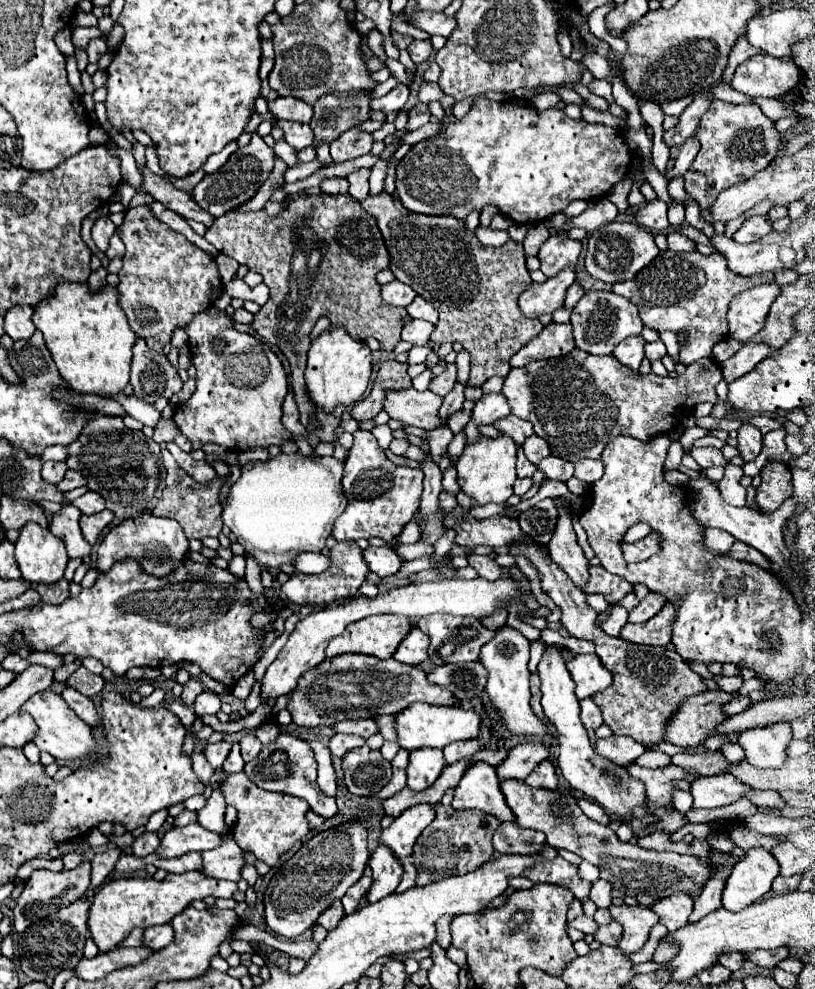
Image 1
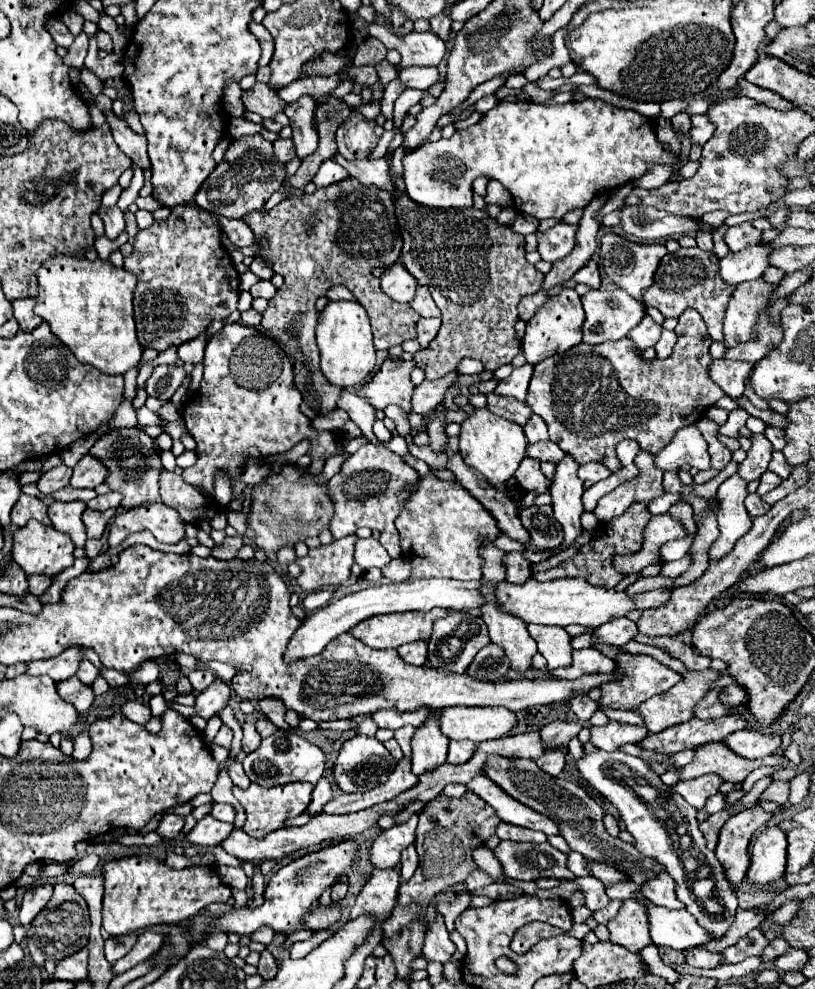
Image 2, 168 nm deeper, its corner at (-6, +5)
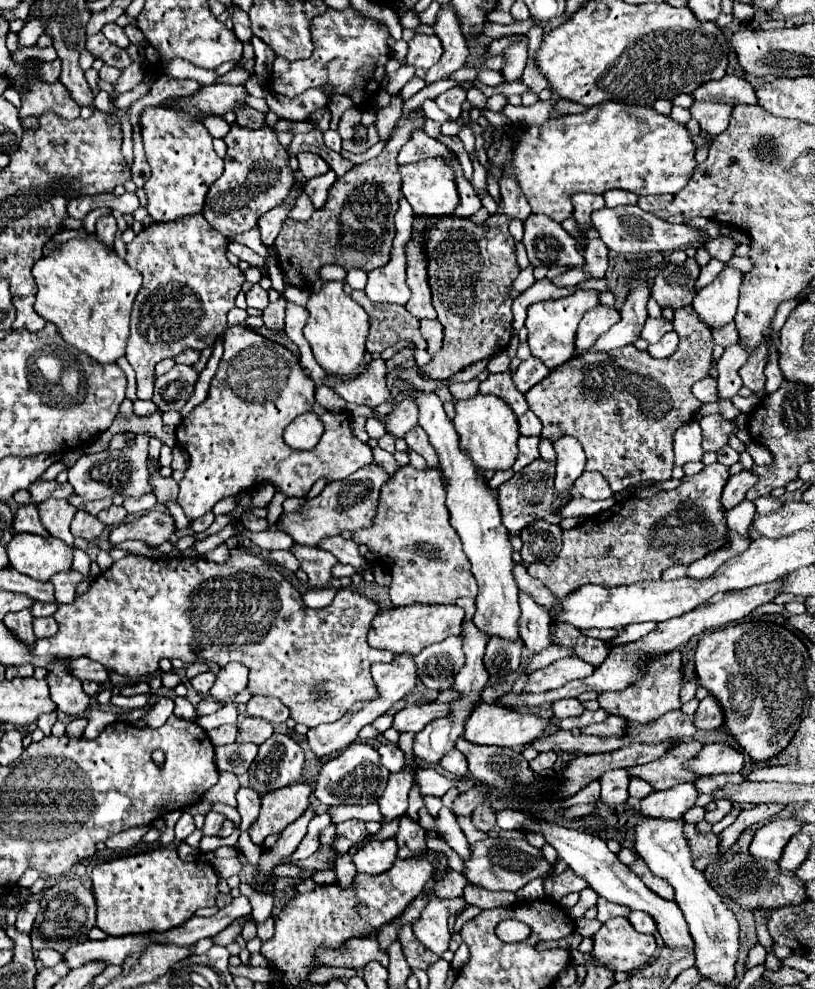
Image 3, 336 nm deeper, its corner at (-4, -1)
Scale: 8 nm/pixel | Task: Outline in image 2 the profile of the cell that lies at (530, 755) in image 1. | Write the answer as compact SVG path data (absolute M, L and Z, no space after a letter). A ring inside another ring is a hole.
M554 720L546 724L540 730L540 734L546 746L560 746L560 744L568 744L574 736L578 736L580 730L582 730L582 724L576 720Z

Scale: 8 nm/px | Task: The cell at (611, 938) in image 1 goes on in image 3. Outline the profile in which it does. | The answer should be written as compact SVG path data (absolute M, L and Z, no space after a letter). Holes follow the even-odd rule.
M598 900L598 920L600 922L606 922L606 920L610 920L610 918L616 918L616 916L628 916L628 912L630 912L630 908L626 908L626 906L618 906L618 904L610 904L608 900Z

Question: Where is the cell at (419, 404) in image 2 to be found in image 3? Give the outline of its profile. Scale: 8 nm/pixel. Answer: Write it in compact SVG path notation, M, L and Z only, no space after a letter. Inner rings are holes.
M412 398L402 400L388 416L386 430L394 434L396 438L402 438L408 430L412 430L418 424L418 402Z

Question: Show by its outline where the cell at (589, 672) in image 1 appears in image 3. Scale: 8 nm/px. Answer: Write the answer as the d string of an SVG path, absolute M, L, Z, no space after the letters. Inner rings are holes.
M582 658L556 660L550 666L530 674L530 680L528 680L524 692L548 692L548 690L564 686L570 680L586 678L592 672L594 672L594 666L584 662Z

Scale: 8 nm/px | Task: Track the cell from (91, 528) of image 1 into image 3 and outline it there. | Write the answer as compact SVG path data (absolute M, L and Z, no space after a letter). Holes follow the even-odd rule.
M78 510L74 520L72 520L72 534L78 536L78 538L84 538L88 542L98 540L102 536L104 528L106 526L96 516L92 516L92 514L84 512L84 510Z

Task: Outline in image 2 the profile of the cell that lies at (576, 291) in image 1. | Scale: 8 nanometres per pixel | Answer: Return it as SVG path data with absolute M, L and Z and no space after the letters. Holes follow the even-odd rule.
M590 260L586 266L582 266L576 274L574 274L576 282L588 284L590 288L600 288L600 272L598 272L598 264L596 260Z

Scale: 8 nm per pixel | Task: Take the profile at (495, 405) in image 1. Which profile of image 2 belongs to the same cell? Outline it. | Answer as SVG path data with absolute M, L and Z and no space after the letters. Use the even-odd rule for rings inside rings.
M524 364L520 368L514 368L514 372L502 380L496 388L496 394L502 394L502 396L516 396L518 400L524 400L526 398L526 390L528 390L528 382L532 378L532 370L534 370L534 364Z

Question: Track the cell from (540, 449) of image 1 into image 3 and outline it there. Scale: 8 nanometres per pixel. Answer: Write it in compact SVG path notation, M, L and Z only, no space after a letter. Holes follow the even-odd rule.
M526 412L524 416L520 416L518 424L520 424L520 434L522 436L540 436L542 424L540 424L540 420L532 412Z

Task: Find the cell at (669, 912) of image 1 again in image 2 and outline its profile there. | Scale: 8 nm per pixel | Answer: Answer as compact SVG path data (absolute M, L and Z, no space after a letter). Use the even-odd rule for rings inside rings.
M660 872L656 874L656 878L644 882L644 886L640 888L640 892L650 900L654 902L656 906L664 906L664 908L684 908L684 904L676 898L676 892L674 892L674 882L670 878L668 872Z

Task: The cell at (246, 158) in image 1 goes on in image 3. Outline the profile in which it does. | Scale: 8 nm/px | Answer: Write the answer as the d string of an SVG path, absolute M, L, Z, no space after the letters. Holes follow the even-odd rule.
M232 124L224 142L228 146L224 156L224 174L210 186L202 216L224 236L234 236L254 228L258 216L274 208L278 200L284 200L286 192L290 192L290 184L294 184L294 174L288 166L286 148L278 144L276 132L268 126L248 130Z

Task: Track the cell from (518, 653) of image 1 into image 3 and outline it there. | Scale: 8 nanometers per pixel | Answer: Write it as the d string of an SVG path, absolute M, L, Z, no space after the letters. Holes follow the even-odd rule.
M402 380L400 390L410 390L410 396L418 400L420 418L418 424L428 434L432 446L440 452L442 460L442 476L448 482L448 510L450 510L450 524L458 532L464 552L472 564L472 574L478 582L478 596L476 596L476 614L474 624L480 632L498 638L504 638L508 642L520 640L520 606L518 606L518 588L516 580L512 576L512 546L506 526L502 524L500 510L496 498L490 494L490 488L484 484L484 478L478 476L478 470L474 462L458 448L458 434L452 426L452 422L446 418L446 412L442 408L440 398L434 392L420 392L410 382Z

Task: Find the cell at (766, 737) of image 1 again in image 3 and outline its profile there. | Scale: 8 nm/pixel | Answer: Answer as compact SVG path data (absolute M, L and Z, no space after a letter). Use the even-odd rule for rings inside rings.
M706 744L698 758L690 764L686 764L690 770L702 776L712 776L712 774L730 774L730 772L740 772L746 764L746 758L742 752L734 750L728 744Z

